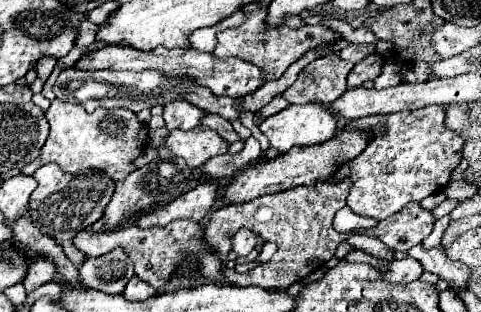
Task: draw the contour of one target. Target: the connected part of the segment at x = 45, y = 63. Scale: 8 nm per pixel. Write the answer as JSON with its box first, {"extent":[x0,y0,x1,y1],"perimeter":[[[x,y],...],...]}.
{"extent":[37,56,57,82],"perimeter":[[[47,56],[47,58],[41,58],[41,60],[37,62],[37,76],[39,76],[43,82],[45,82],[47,76],[53,72],[55,62],[57,62],[57,58],[53,58],[53,56],[51,56],[51,58],[49,58],[49,56]]]}

